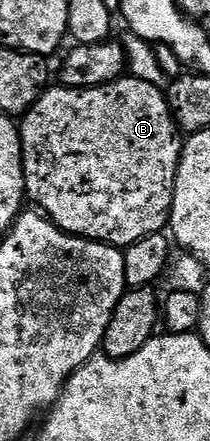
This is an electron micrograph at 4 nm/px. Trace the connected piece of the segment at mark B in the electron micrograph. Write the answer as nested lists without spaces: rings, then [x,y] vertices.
[[[131,75],[120,77],[117,81],[111,81],[108,85],[100,85],[97,89],[49,87],[28,108],[28,112],[23,114],[18,128],[20,142],[22,143],[22,155],[24,156],[24,192],[27,200],[29,202],[33,201],[36,204],[33,206],[43,213],[48,220],[53,221],[62,232],[75,237],[85,237],[88,241],[100,241],[103,245],[127,247],[146,235],[161,232],[168,225],[168,215],[172,212],[176,172],[180,166],[182,134],[176,128],[176,121],[173,119],[168,106],[165,90],[154,87],[150,83],[142,83],[142,79]]]

